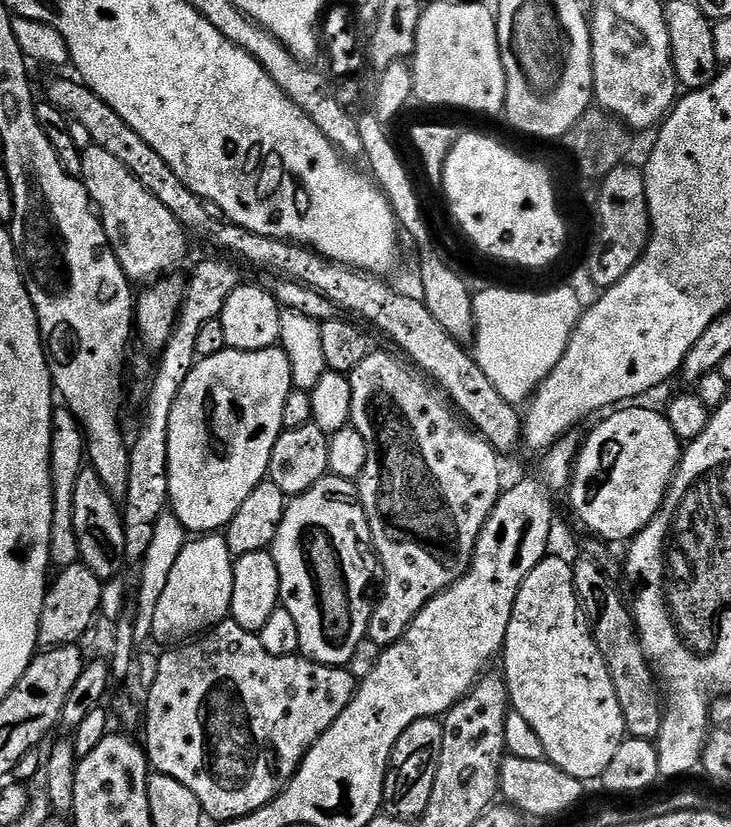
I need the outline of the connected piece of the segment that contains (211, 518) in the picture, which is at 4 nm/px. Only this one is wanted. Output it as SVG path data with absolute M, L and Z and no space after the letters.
M279 346L263 348L262 350L250 350L243 352L237 348L225 348L224 351L197 359L196 364L190 370L186 382L178 390L178 398L172 400L170 410L170 426L168 427L168 477L170 478L170 501L171 511L179 517L181 524L192 534L216 534L227 529L228 524L238 514L238 506L250 498L250 490L264 481L268 474L270 454L274 450L274 442L278 442L280 433L285 431L282 422L282 406L286 406L286 398L292 393L292 371L290 370L290 358Z

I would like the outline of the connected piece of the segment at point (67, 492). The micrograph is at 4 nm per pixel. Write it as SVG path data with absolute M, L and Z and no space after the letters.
M60 406L52 413L52 545L50 554L52 564L57 569L69 568L80 560L78 538L72 525L72 507L74 506L74 486L78 474L86 467L86 437L80 421L70 409Z

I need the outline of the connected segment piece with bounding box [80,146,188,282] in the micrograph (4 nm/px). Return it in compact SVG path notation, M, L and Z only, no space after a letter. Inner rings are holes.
M89 146L82 152L82 170L80 176L84 189L93 205L98 209L101 224L104 225L106 238L112 244L114 254L127 274L129 280L152 282L161 275L163 268L171 266L188 252L188 236L179 220L106 150ZM160 272L160 273L159 273Z

